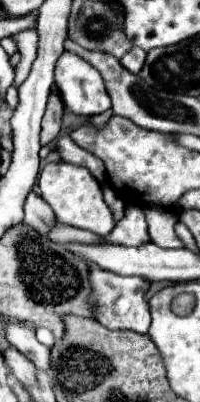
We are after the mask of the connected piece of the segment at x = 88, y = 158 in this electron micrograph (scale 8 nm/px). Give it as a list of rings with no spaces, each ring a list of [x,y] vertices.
[[[61,135],[57,141],[57,153],[65,163],[73,163],[73,165],[81,165],[87,167],[91,171],[91,175],[99,181],[99,183],[107,183],[107,173],[105,173],[105,165],[103,161],[99,161],[95,155],[87,153],[85,149],[81,149],[79,145],[75,145],[75,141],[69,135]]]

